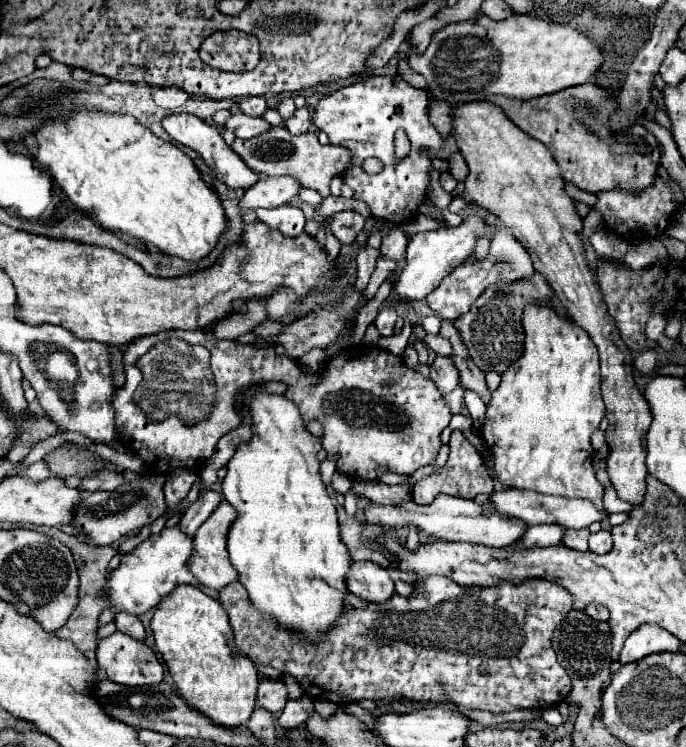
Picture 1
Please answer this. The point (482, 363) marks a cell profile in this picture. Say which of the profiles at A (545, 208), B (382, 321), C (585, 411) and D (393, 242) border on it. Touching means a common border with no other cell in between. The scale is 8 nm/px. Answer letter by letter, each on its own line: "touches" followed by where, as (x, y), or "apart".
A: touches (544, 279)
B: apart
C: touches (524, 332)
D: apart

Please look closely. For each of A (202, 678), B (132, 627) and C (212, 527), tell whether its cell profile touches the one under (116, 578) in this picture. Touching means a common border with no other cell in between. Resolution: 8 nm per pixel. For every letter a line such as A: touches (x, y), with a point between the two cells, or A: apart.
A: touches (193, 585)
B: touches (128, 613)
C: touches (192, 573)

